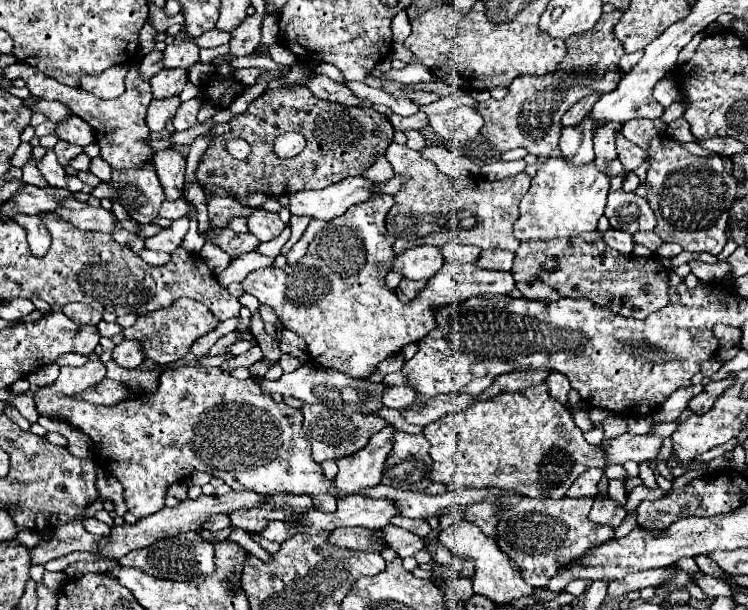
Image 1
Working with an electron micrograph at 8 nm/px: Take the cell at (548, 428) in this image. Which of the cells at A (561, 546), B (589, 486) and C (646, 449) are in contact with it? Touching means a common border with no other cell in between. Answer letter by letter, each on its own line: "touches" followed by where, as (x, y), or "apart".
A: touches (532, 497)
B: touches (582, 474)
C: touches (603, 454)

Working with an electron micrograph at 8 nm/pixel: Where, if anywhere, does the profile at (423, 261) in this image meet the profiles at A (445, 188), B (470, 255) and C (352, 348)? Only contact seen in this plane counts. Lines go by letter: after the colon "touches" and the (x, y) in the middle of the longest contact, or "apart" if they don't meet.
A: touches (418, 246)
B: touches (442, 254)
C: touches (436, 272)

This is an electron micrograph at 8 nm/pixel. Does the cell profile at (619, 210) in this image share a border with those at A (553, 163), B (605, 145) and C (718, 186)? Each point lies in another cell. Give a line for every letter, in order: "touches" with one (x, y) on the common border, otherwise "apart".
A: touches (606, 203)
B: apart
C: touches (653, 213)

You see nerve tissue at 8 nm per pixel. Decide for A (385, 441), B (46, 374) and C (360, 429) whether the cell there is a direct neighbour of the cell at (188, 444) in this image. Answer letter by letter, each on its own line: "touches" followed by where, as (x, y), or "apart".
A: touches (335, 488)
B: touches (55, 379)
C: touches (307, 438)

